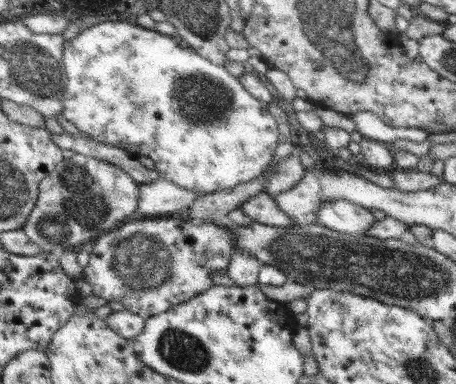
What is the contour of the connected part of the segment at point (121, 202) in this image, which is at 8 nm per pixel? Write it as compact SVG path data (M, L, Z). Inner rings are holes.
M76 153L74 157L67 158L57 169L54 174L48 177L41 185L40 198L38 201L38 207L32 213L31 218L24 226L24 231L30 236L31 240L34 240L39 246L43 247L46 252L58 252L61 253L64 249L71 249L74 245L86 244L86 242L97 240L103 233L109 231L118 230L123 226L123 223L127 223L131 219L133 210L139 210L139 206L142 204L142 185L135 181L126 170L121 169L118 165L112 164L105 160L101 160L98 157L86 156L80 153Z

